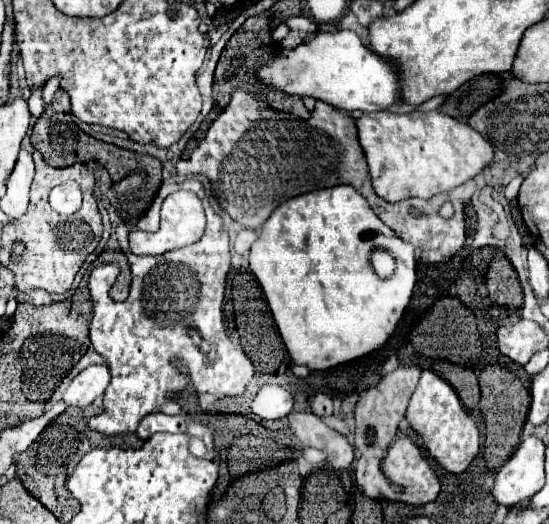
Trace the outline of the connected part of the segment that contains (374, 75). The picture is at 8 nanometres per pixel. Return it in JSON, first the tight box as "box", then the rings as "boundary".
{"box":[255,32,399,112],"boundary":[[[319,32],[311,42],[293,50],[281,50],[267,64],[255,68],[257,84],[285,92],[289,96],[311,96],[339,110],[377,112],[399,100],[399,70],[371,52],[355,32]]]}

